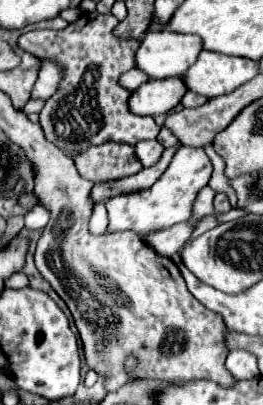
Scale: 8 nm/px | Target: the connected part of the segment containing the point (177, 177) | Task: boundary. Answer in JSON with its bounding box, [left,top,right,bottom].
[106,146,212,236]

